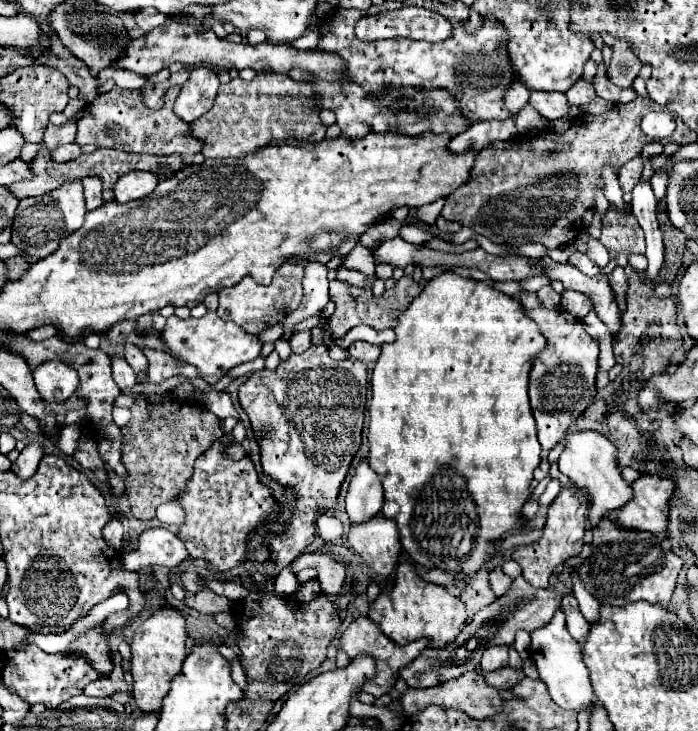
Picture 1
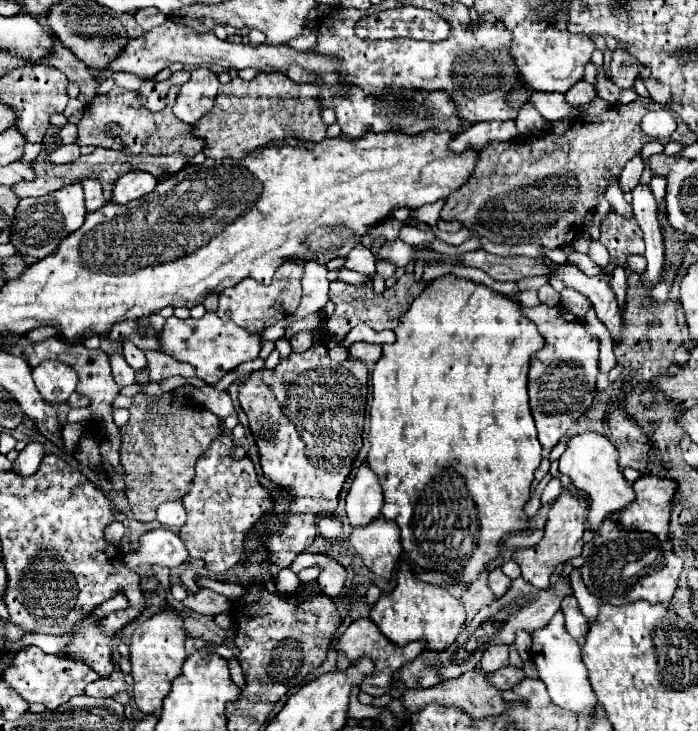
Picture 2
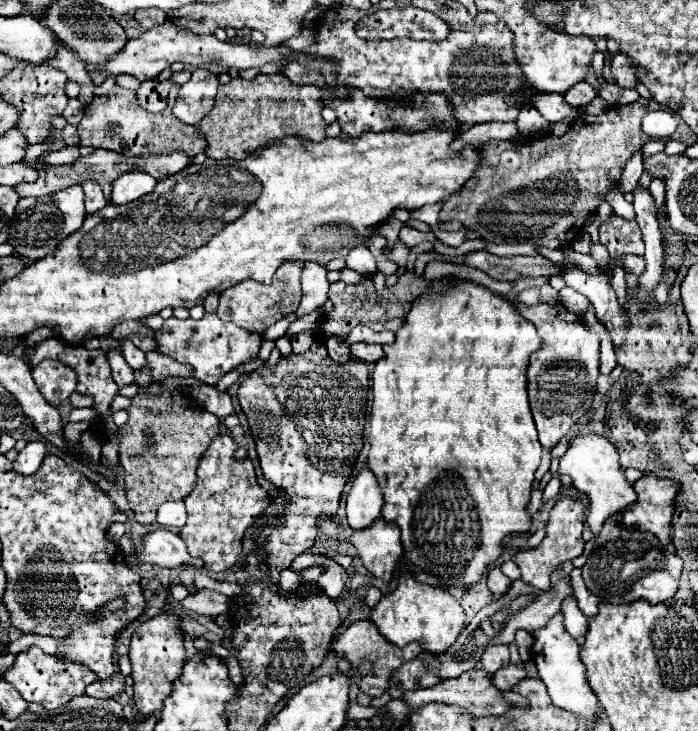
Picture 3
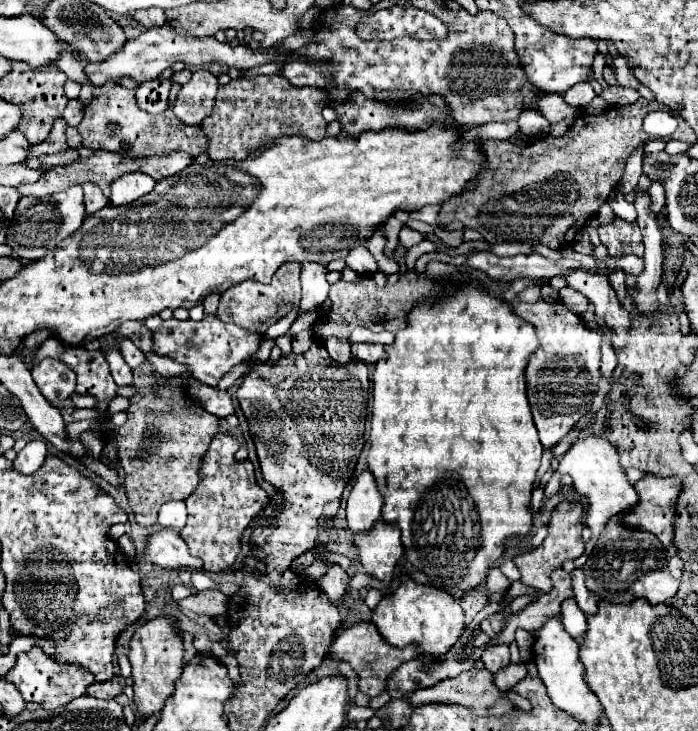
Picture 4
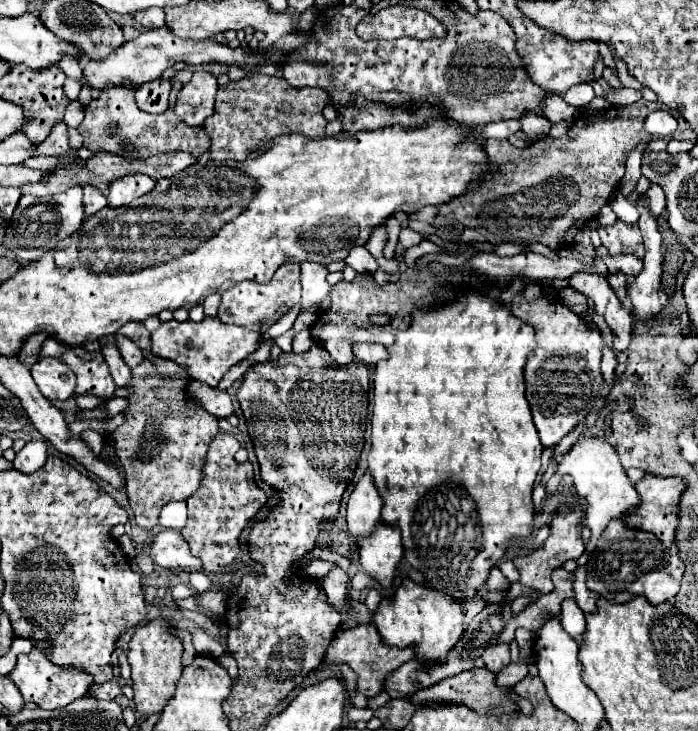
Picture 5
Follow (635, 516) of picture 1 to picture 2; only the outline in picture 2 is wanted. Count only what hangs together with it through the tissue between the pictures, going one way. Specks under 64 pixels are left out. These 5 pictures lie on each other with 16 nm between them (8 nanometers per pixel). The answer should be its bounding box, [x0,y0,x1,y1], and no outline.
[610,474,676,540]

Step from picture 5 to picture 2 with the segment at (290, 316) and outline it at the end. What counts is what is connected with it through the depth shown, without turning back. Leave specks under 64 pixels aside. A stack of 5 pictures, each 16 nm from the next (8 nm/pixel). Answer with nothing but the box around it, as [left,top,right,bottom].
[260,318,287,342]

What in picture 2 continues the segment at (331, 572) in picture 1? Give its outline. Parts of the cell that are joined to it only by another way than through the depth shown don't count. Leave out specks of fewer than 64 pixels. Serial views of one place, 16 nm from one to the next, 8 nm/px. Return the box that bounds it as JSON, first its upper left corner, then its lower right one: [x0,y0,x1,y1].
[290,553,348,596]

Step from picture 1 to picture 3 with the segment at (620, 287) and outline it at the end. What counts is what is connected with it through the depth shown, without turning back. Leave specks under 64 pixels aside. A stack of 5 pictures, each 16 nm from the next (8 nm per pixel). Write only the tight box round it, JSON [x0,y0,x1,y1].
[610,266,626,306]

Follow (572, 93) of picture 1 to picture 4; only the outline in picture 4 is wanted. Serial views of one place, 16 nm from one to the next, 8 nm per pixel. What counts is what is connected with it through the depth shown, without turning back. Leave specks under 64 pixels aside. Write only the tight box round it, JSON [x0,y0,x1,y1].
[564,82,596,108]

